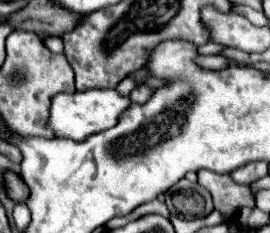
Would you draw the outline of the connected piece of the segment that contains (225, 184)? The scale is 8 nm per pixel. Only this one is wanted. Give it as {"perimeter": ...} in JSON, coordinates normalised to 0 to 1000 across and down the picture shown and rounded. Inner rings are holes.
{"perimeter":[[[733,734],[733,785],[763,803],[793,854],[793,888],[837,931],[867,923],[889,888],[941,888],[926,803],[859,785],[852,751],[800,751],[785,734]]]}

